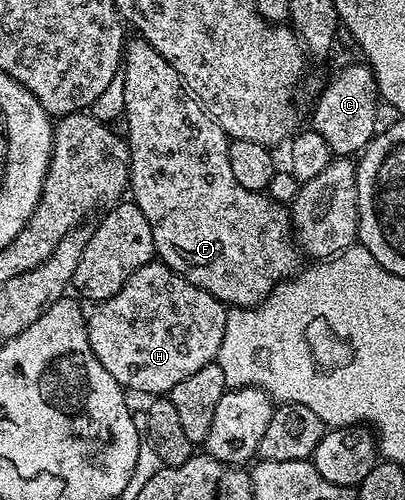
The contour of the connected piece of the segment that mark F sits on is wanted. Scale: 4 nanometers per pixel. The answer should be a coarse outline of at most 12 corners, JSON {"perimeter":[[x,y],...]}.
{"perimeter":[[146,39],[119,75],[156,258],[235,307],[303,259],[291,211]]}

